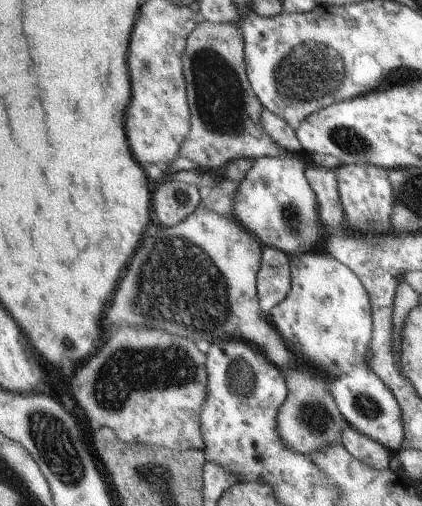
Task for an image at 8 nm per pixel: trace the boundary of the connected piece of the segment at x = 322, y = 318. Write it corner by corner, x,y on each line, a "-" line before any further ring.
326,252
296,254
289,257
289,264
291,288
288,295
270,310
270,321
287,341
290,349
294,349
304,359
312,361
312,365
316,369
324,371
330,377
331,393
349,427
381,443
389,454
398,453
402,449
402,443
406,437
404,413
390,387
380,381
380,378
366,361
370,333
372,333
373,327
370,299
368,299
364,285
350,267
336,261
336,258

